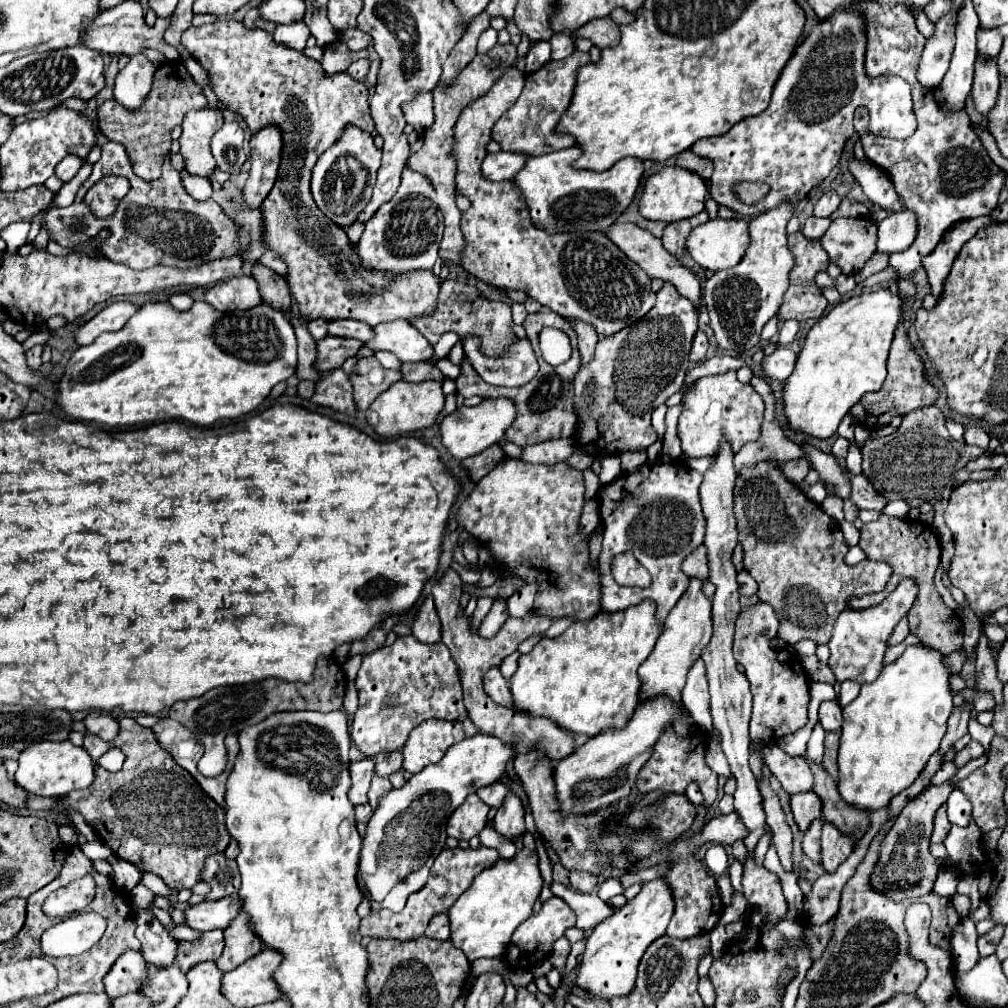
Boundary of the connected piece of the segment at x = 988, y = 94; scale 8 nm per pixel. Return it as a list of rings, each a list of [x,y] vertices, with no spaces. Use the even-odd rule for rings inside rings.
[[[995,60],[987,62],[975,62],[975,80],[973,80],[973,90],[971,96],[975,100],[977,112],[987,120],[989,112],[995,108],[995,100],[999,94],[999,72],[995,70]]]

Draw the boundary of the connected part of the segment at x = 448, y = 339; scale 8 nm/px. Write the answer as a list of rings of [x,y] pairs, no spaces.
[[[447,332],[441,336],[438,343],[433,346],[434,353],[429,363],[435,364],[438,360],[445,358],[451,348],[459,341],[455,332]]]

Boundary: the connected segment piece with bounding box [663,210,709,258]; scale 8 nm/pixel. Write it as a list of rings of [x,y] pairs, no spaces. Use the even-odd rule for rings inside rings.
[[[703,210],[701,214],[693,216],[693,218],[685,218],[683,222],[675,222],[671,226],[665,226],[665,234],[663,234],[663,246],[669,254],[681,258],[685,254],[685,240],[687,240],[687,234],[695,228],[695,226],[701,226],[709,220],[707,216],[707,210]]]

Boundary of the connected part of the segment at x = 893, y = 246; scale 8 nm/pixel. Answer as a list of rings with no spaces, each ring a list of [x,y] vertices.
[[[911,210],[889,214],[879,222],[877,252],[893,254],[907,250],[917,238],[917,214]]]

